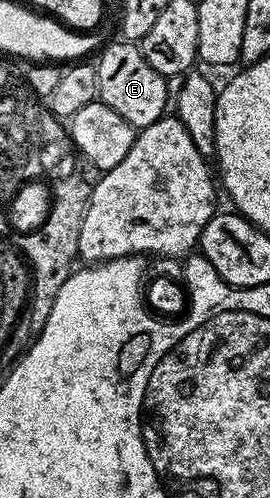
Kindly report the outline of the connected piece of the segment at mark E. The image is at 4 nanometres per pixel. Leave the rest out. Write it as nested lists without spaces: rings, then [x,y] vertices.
[[[134,41],[110,43],[101,48],[102,56],[96,59],[98,68],[98,99],[108,109],[116,109],[124,121],[136,129],[152,125],[157,119],[165,116],[167,76],[156,73],[148,61],[144,61],[141,46]]]

